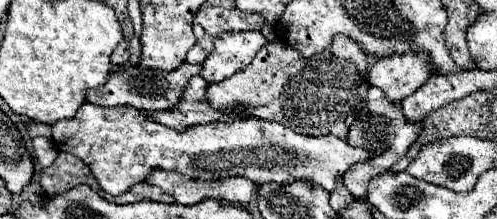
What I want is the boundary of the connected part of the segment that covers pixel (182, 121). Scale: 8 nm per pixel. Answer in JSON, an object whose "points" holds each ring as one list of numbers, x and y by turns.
{"points":[[192,76,188,82,188,88,184,88,184,96,180,98,180,104,172,110,164,112,142,112,150,120,156,120,168,128,174,130,184,130,194,124,206,124,206,122,228,122,228,120,238,120,246,118,248,114,242,114,238,110,228,110,228,112,218,112,212,110,204,92,208,88,208,82,202,76]]}

